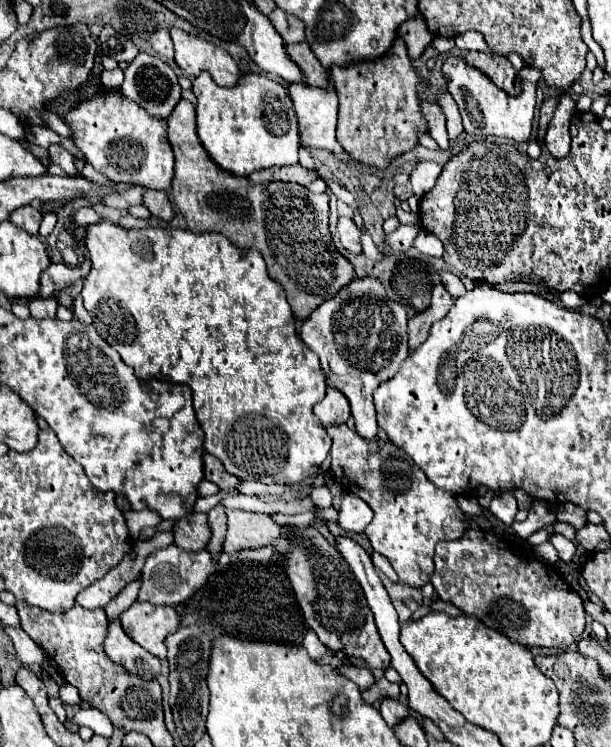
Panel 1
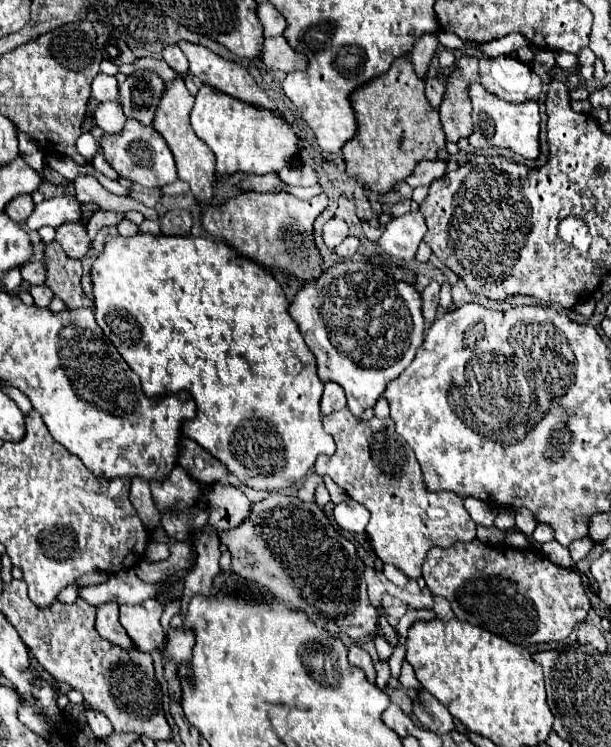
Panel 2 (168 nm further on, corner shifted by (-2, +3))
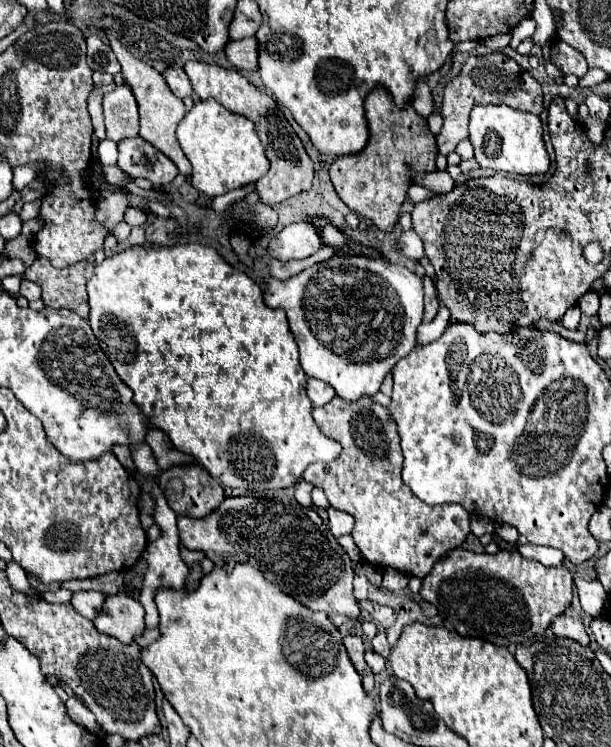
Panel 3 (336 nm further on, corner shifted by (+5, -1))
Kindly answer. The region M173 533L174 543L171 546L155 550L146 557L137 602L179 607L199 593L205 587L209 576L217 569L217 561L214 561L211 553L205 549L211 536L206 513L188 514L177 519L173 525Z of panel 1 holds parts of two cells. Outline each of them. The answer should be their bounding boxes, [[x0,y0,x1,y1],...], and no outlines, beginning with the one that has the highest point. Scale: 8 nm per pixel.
[[173,514,211,552],[137,543,217,607]]

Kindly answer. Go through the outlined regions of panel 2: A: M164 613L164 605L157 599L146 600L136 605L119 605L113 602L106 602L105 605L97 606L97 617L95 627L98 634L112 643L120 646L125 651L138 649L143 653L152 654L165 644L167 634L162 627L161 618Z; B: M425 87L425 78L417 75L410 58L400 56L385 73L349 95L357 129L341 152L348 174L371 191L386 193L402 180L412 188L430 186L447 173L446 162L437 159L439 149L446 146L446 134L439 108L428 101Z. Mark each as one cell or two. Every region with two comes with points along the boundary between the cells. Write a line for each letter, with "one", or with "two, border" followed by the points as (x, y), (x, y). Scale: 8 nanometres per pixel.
A: two, border (119, 606), (118, 620), (137, 648)
B: two, border (436, 159), (420, 160), (402, 179)

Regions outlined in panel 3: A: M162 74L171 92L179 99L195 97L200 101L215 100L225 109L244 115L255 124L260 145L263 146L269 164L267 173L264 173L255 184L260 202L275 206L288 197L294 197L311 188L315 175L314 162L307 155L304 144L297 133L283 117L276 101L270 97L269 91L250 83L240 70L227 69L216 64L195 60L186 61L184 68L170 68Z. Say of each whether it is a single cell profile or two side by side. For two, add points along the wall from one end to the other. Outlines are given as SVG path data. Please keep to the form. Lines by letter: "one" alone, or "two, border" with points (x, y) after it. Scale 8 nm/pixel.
A: two, border (184, 68), (190, 82), (194, 96)

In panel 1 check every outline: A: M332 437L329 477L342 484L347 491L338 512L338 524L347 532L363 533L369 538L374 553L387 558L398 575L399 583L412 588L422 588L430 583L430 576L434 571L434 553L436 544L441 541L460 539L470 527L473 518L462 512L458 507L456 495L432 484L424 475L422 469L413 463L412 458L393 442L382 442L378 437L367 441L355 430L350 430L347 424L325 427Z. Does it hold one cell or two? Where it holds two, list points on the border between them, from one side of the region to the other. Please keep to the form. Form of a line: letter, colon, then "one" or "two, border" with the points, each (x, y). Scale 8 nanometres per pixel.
A: two, border (346, 492), (357, 495), (369, 506), (373, 513), (363, 529), (363, 533)

